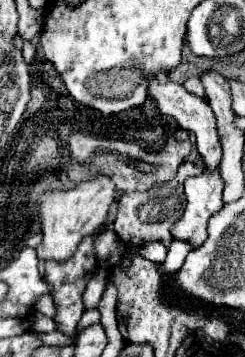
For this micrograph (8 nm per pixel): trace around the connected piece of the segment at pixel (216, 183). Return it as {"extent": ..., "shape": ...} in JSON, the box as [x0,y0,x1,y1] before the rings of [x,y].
{"extent":[172,173,222,247],"shape":[[[202,173],[198,177],[190,177],[184,183],[186,189],[186,209],[180,221],[172,227],[172,239],[184,241],[190,247],[200,247],[208,237],[206,225],[208,219],[222,209],[222,179],[220,173]]]}

